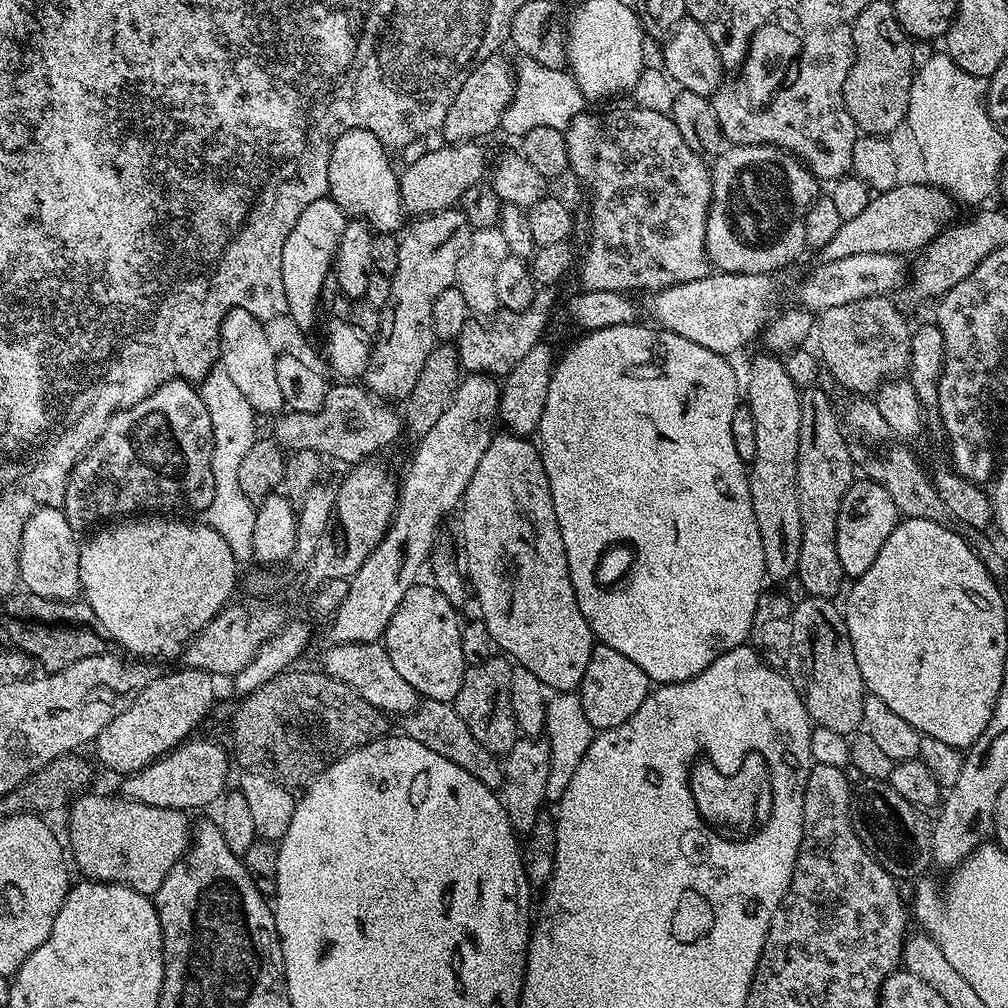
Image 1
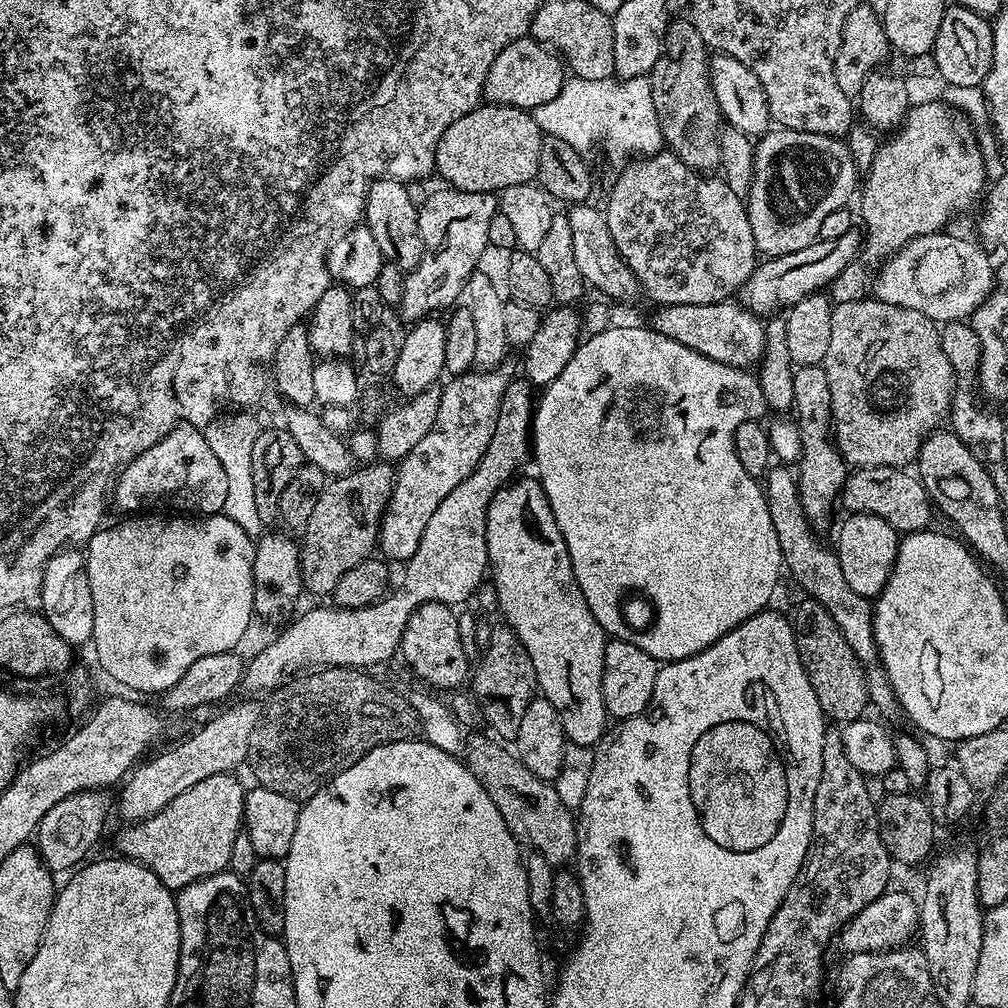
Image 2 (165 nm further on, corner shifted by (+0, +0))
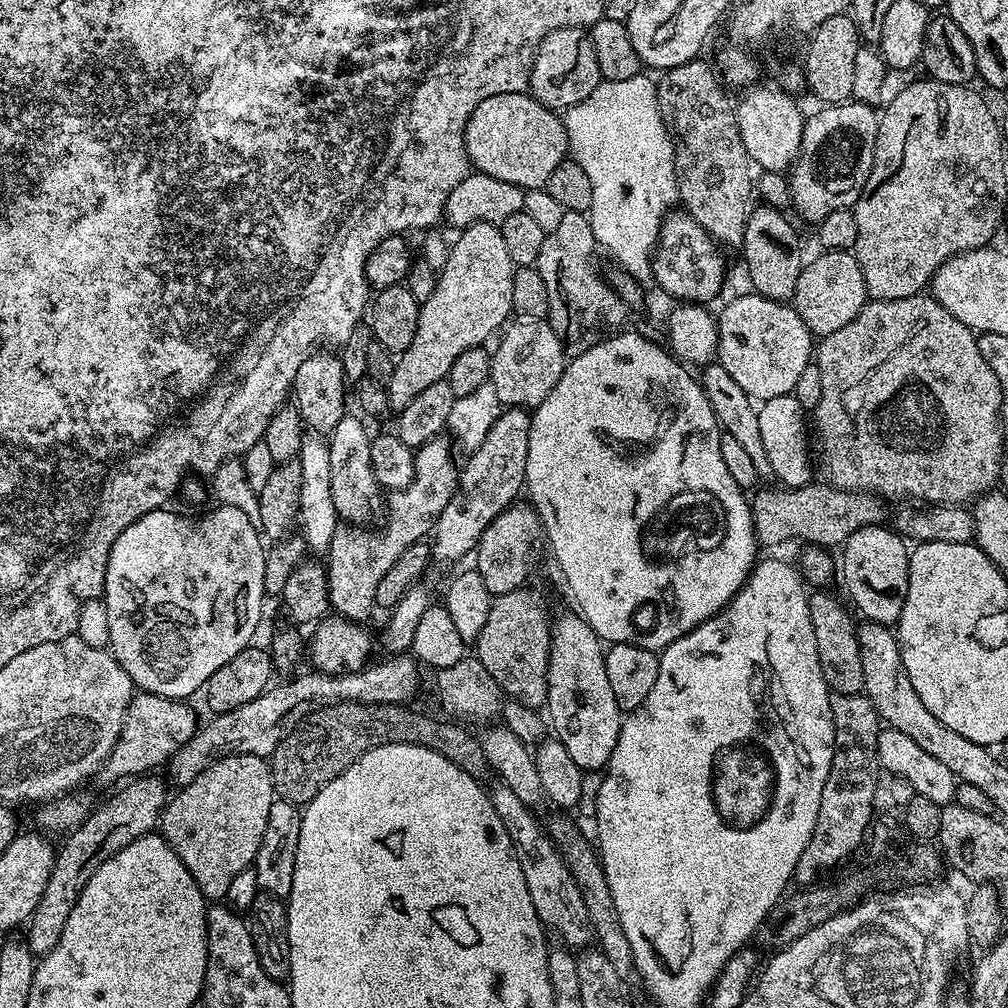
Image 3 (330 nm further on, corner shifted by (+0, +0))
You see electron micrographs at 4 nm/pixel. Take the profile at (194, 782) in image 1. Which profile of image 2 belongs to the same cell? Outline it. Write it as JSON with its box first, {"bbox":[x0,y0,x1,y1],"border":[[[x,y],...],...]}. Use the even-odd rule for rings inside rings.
{"bbox":[34,790,108,873],"border":[[[104,790],[79,792],[62,798],[58,806],[50,806],[50,814],[42,818],[34,833],[34,847],[51,872],[67,873],[85,863],[84,855],[99,842],[104,832],[104,823],[108,820],[108,795]]]}

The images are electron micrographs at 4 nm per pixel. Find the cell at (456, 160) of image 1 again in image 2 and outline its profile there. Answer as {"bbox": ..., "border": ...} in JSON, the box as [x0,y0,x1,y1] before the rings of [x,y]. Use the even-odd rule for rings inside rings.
{"bbox":[434,102,544,194],"border":[[[484,102],[462,114],[442,134],[436,144],[434,172],[444,179],[445,185],[463,192],[499,194],[508,186],[531,184],[538,174],[538,154],[542,154],[544,137],[531,111]]]}

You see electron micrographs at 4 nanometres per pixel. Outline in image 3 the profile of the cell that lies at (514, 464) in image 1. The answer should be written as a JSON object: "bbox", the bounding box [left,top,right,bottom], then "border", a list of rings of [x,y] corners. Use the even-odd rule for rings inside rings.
{"bbox":[546,616,622,770],"border":[[[564,616],[553,623],[546,716],[555,739],[566,746],[570,758],[585,770],[600,770],[607,765],[620,733],[622,713],[618,702],[614,702],[610,678],[606,678],[605,651],[605,641],[594,634],[583,616]]]}

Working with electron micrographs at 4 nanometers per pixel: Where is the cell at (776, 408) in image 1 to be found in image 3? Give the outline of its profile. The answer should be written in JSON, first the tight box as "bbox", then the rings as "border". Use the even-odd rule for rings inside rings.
{"bbox":[744,206,805,302],"border":[[[775,206],[753,207],[744,231],[744,264],[748,267],[751,291],[758,296],[781,302],[791,301],[798,286],[798,274],[804,269],[805,257],[800,257],[800,240],[796,228]]]}

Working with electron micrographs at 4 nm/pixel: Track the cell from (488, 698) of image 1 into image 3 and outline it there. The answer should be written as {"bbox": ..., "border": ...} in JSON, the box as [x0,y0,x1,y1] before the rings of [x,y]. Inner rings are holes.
{"bbox":[474,586,553,709],"border":[[[525,586],[493,599],[486,626],[482,626],[482,634],[478,634],[474,645],[475,659],[484,662],[490,674],[500,683],[501,689],[511,699],[532,709],[543,709],[548,698],[548,660],[552,650],[552,625],[553,621],[548,620],[548,612],[544,609],[543,594],[535,592],[532,586]]]}

